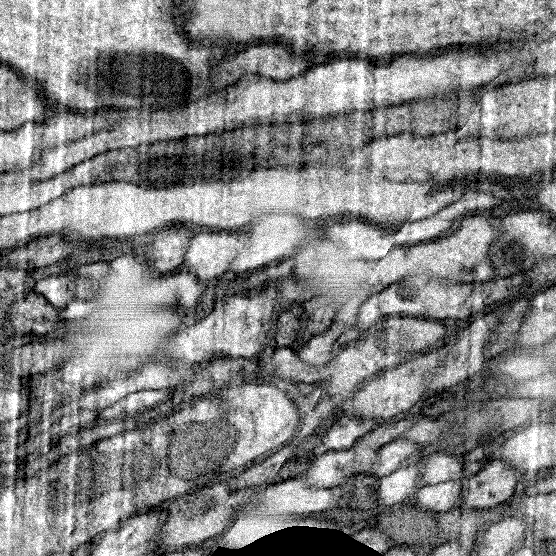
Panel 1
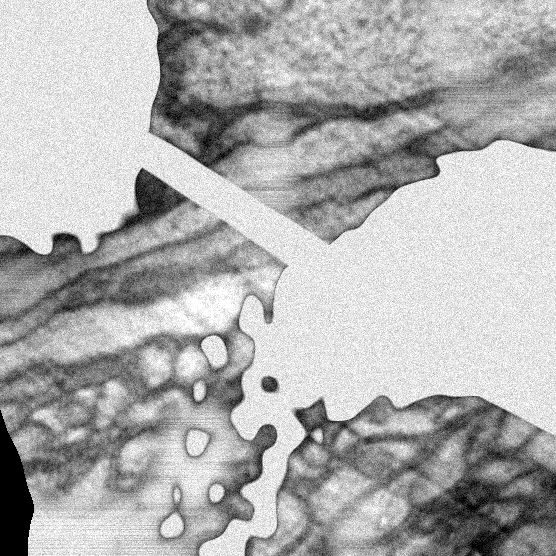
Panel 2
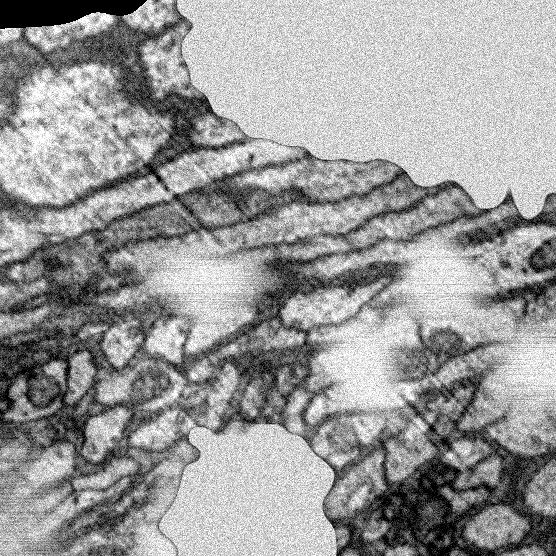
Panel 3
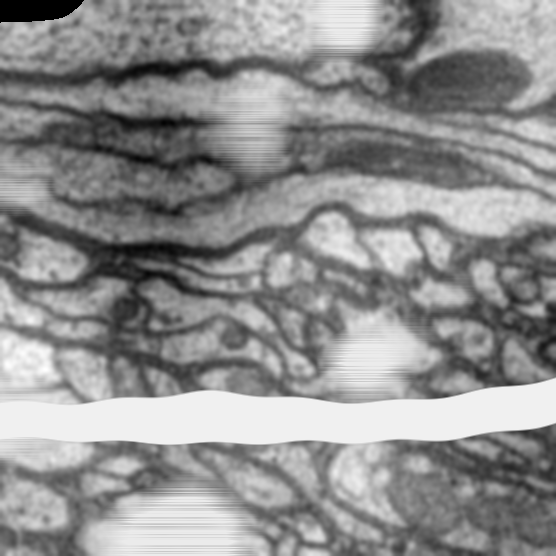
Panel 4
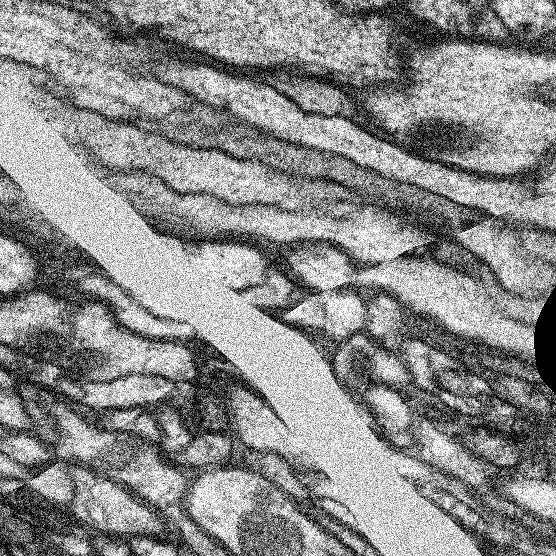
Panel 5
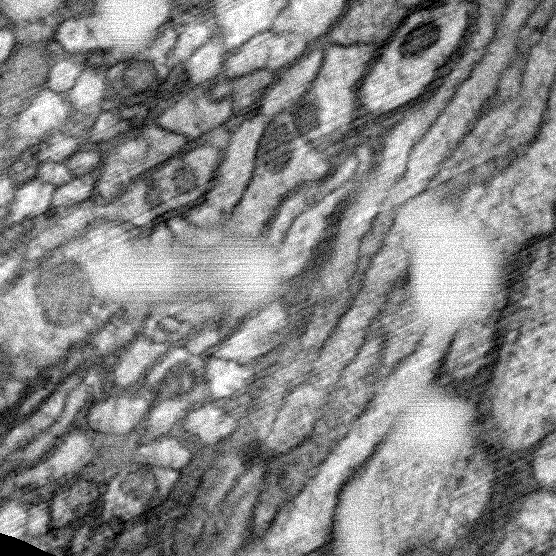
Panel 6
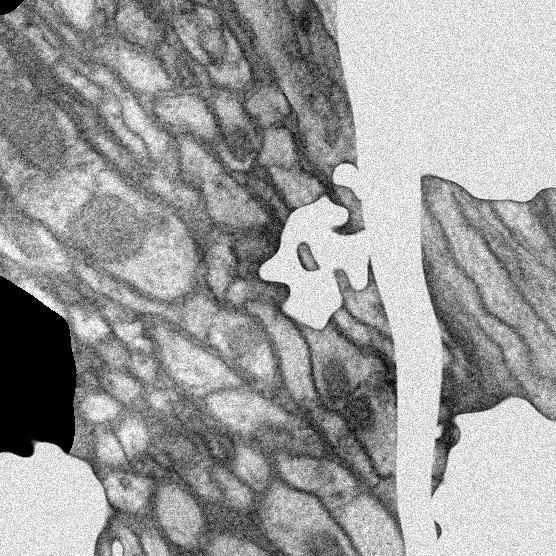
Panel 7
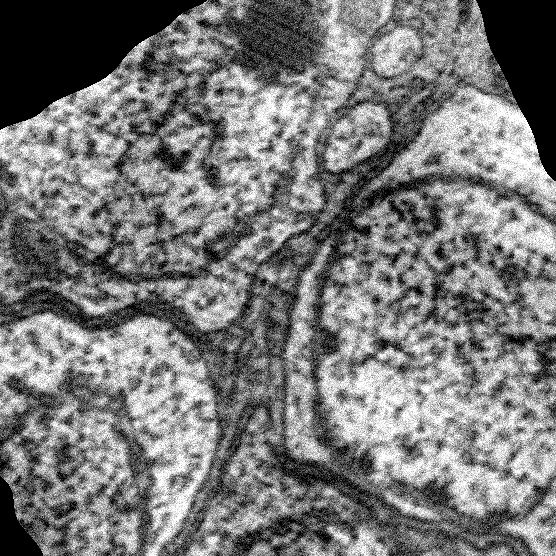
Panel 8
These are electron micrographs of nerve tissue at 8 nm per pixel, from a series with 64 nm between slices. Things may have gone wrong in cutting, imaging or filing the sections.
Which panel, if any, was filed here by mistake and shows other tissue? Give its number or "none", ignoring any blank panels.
8

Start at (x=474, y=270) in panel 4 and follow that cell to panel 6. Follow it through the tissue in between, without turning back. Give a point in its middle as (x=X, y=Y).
(x=169, y=453)

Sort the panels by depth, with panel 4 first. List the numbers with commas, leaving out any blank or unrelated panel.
4, 1, 2, 5, 7, 3, 6

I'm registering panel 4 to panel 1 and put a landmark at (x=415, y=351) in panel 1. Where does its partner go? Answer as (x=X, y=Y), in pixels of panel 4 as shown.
(x=235, y=449)

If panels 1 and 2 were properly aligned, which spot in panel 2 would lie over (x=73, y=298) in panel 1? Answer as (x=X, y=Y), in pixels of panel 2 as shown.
(x=71, y=423)

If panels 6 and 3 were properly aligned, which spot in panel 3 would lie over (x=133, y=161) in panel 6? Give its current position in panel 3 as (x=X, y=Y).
(x=344, y=495)

